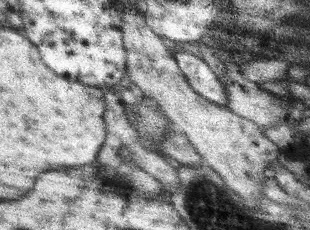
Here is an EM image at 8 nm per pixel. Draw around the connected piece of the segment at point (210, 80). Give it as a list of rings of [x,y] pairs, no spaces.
[[[184,47],[181,52],[174,53],[174,57],[188,84],[197,94],[218,106],[228,106],[228,94],[220,79],[212,73],[204,59],[196,56],[192,47]]]

